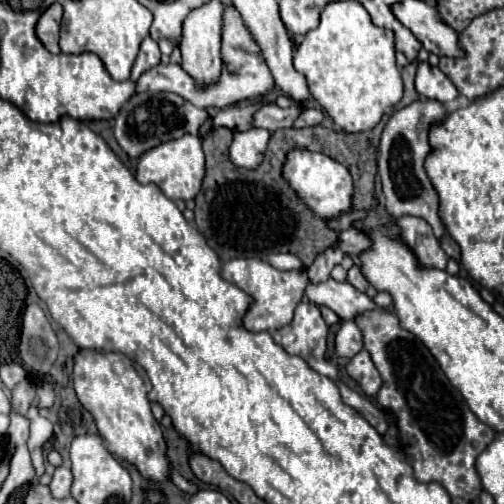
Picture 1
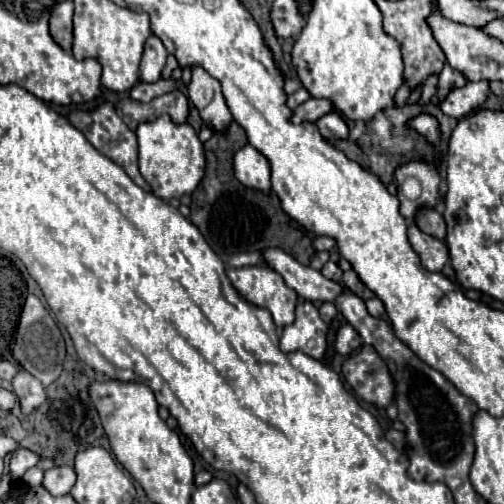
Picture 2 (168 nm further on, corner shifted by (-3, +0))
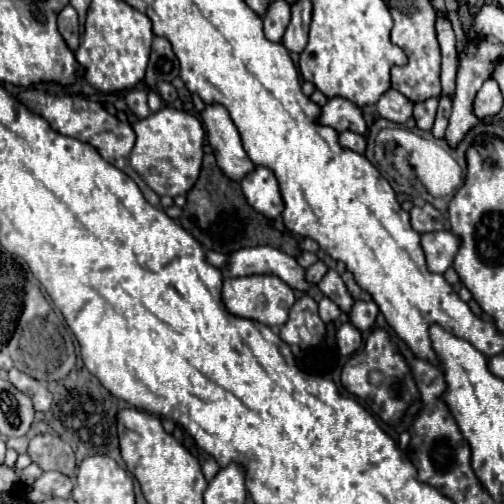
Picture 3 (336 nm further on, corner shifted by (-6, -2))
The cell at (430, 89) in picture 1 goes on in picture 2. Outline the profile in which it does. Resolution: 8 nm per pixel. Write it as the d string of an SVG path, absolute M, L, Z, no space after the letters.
M481 80L481 82L469 82L463 88L455 88L439 106L447 116L453 118L463 118L467 114L471 114L473 110L477 110L489 94L489 82Z

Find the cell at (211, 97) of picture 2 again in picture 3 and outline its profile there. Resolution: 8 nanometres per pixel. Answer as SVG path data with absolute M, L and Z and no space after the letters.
M204 104L198 114L206 126L208 142L214 148L214 156L220 168L224 168L224 172L228 172L228 176L234 180L240 180L244 172L252 172L254 164L242 148L240 134L228 110L222 104Z

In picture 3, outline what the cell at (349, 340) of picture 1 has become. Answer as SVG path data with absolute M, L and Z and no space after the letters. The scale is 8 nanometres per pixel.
M346 322L346 324L342 324L342 328L338 330L336 342L338 342L338 350L340 350L342 356L352 356L352 354L362 346L360 330L358 330L356 326L352 326L350 322Z

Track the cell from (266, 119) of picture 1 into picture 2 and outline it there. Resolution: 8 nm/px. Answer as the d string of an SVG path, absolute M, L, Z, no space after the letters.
M309 98L307 102L303 102L297 110L295 110L295 116L293 116L293 122L295 124L301 124L301 122L315 122L317 118L333 112L335 106L327 100L327 98Z

